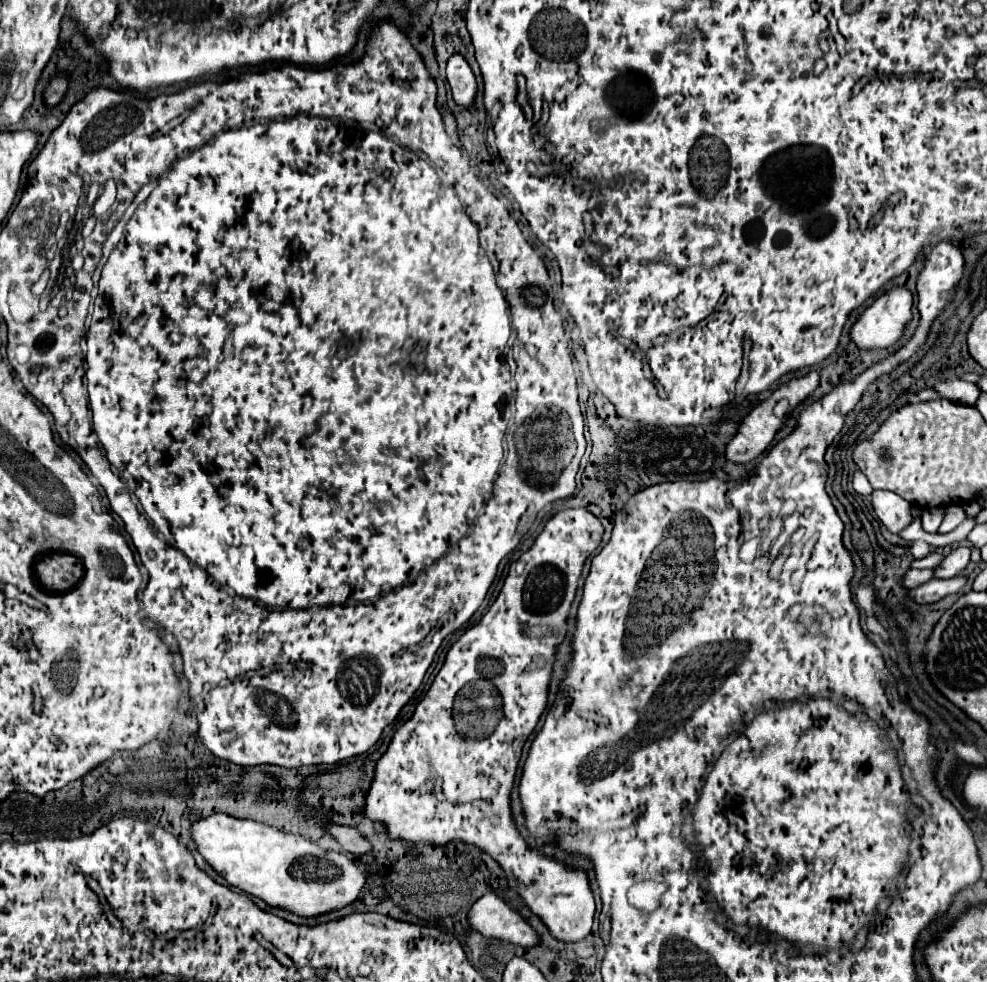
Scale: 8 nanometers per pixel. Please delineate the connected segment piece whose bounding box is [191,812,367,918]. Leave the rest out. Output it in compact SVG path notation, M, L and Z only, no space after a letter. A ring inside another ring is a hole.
M219 812L195 822L191 834L201 856L227 884L265 900L271 908L281 908L301 918L317 918L353 904L367 880L367 874L347 854L323 850L311 838L285 834L253 820L239 820Z

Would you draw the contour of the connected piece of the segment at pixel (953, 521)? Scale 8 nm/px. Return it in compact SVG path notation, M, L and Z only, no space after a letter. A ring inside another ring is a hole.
M947 506L947 508L945 508L943 524L939 526L939 534L947 534L947 532L951 532L951 530L957 528L963 520L965 520L965 512L963 512L961 506Z

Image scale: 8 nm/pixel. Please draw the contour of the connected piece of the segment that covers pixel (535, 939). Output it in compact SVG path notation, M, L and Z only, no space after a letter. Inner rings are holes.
M495 894L481 896L473 904L469 912L469 922L479 934L487 938L501 938L519 946L539 944L539 936L529 926L529 922Z

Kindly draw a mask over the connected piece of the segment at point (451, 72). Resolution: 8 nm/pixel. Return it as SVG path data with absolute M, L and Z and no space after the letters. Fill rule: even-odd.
M455 54L455 56L449 58L449 62L447 62L447 80L451 84L455 102L461 104L461 106L471 106L473 100L475 100L477 82L475 82L475 76L473 76L473 72L471 72L471 68L465 62L463 56Z

